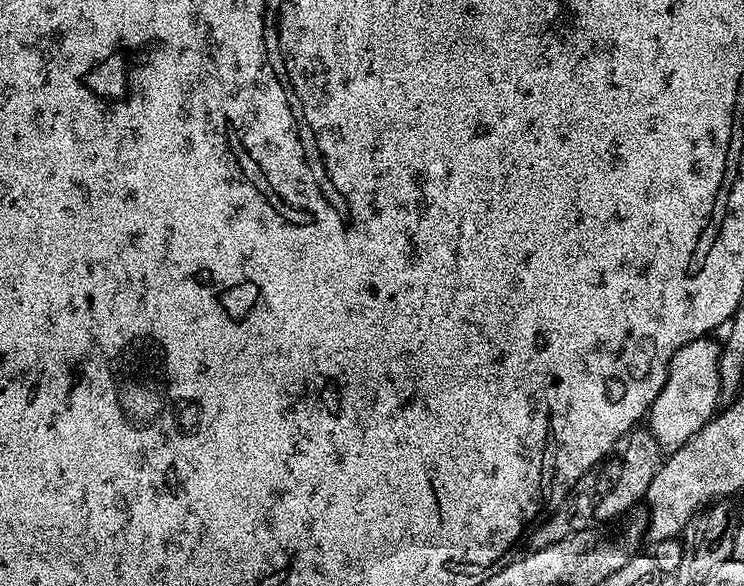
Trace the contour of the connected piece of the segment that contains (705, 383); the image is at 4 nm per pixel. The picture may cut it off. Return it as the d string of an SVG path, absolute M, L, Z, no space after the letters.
M703 336L694 342L686 342L682 350L670 358L668 377L658 394L654 398L646 417L647 427L654 434L661 453L671 454L677 452L702 426L706 426L713 416L717 415L720 399L720 379L718 366L720 365L721 345L712 341L712 338Z

